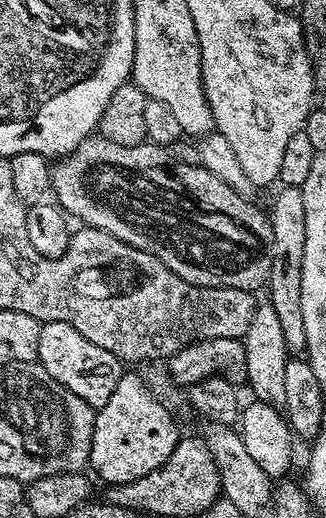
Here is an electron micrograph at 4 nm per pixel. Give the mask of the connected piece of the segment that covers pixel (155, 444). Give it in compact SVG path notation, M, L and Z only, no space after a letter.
M125 372L110 400L106 400L106 404L96 411L88 457L91 473L96 473L104 484L115 484L138 480L162 465L182 437L182 431L176 427L171 412L163 405L167 406L153 393L145 379L143 382L138 375Z

